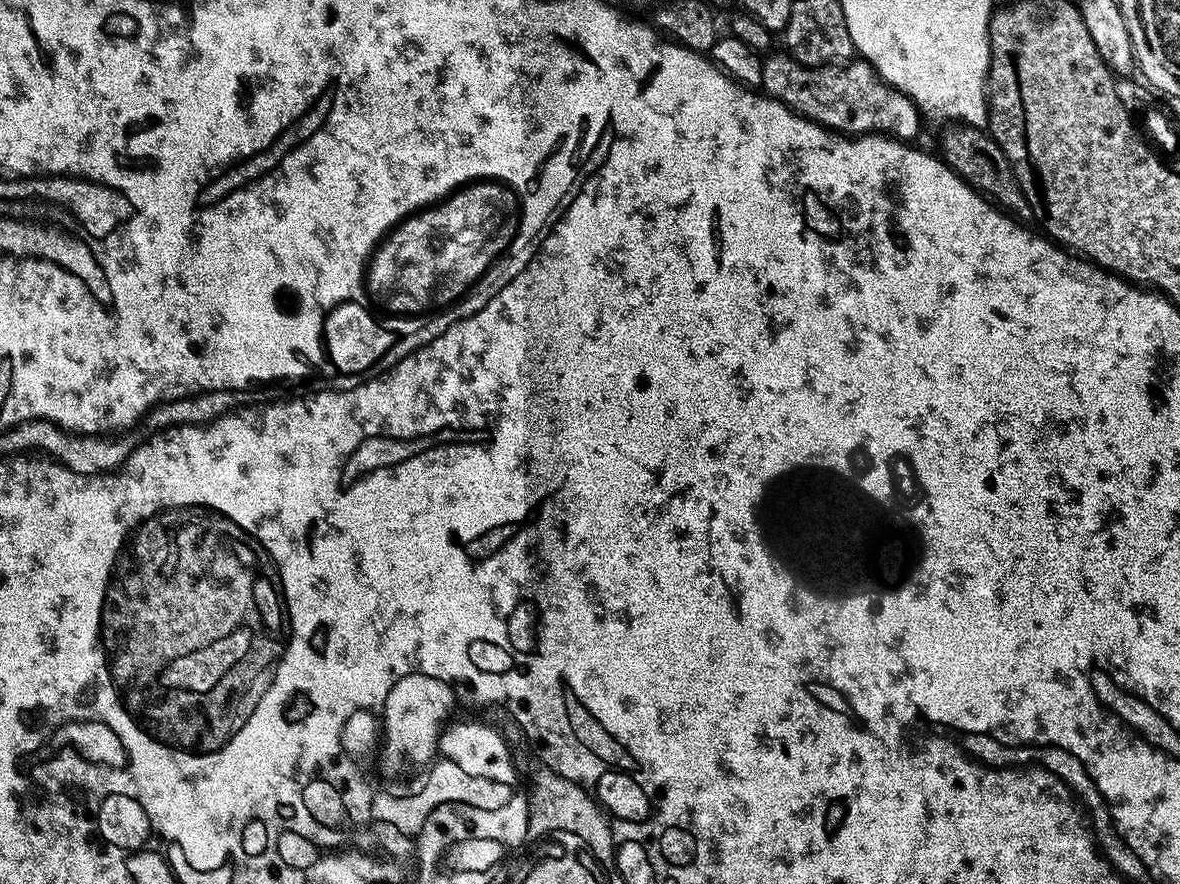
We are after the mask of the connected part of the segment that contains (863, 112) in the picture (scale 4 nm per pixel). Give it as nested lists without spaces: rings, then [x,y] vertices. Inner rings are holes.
[[[776,50],[763,57],[759,87],[763,95],[782,102],[791,112],[846,136],[879,134],[912,142],[922,129],[922,113],[917,104],[889,86],[863,58],[843,66],[826,64],[822,68],[808,68],[789,56],[787,51]]]

